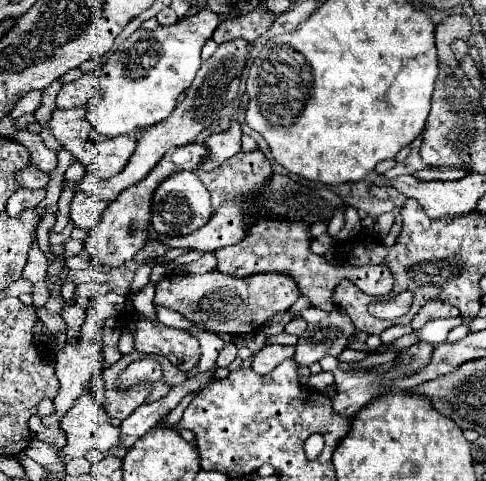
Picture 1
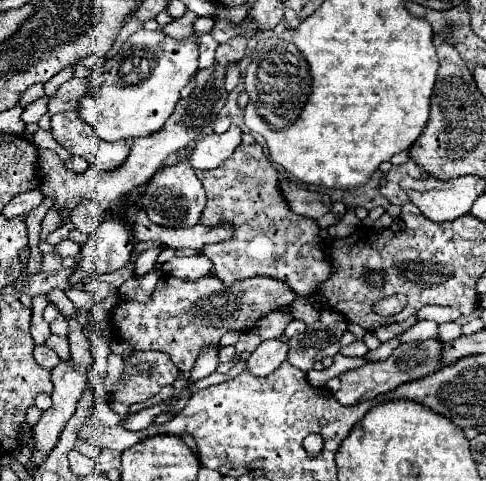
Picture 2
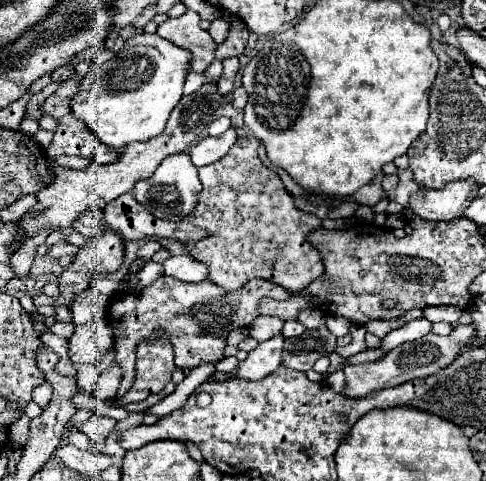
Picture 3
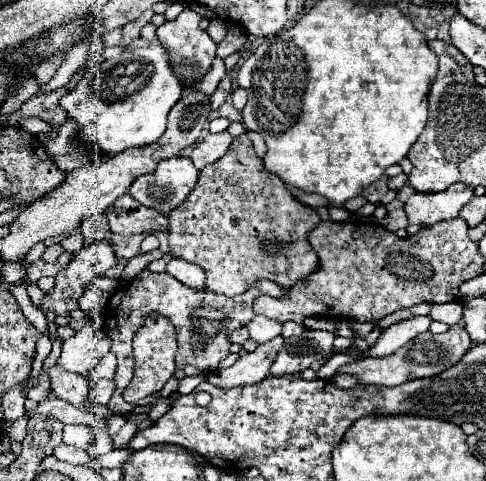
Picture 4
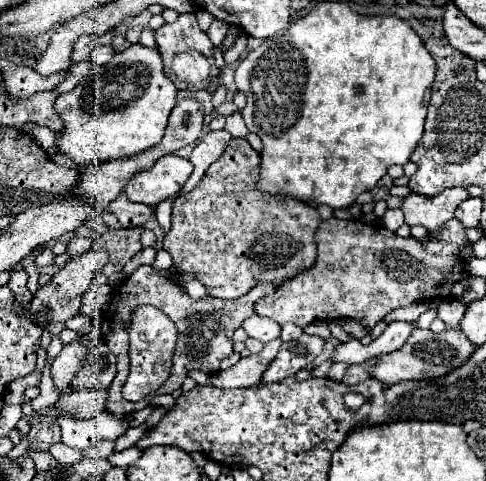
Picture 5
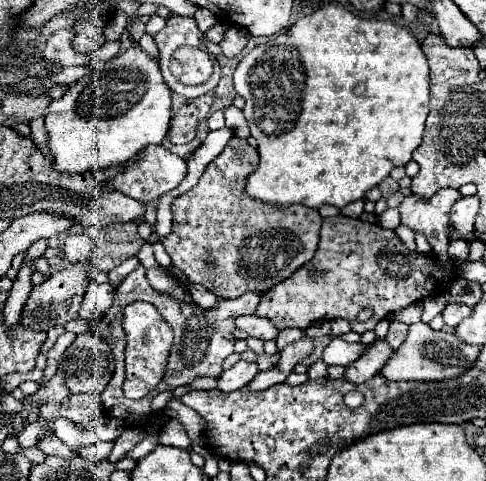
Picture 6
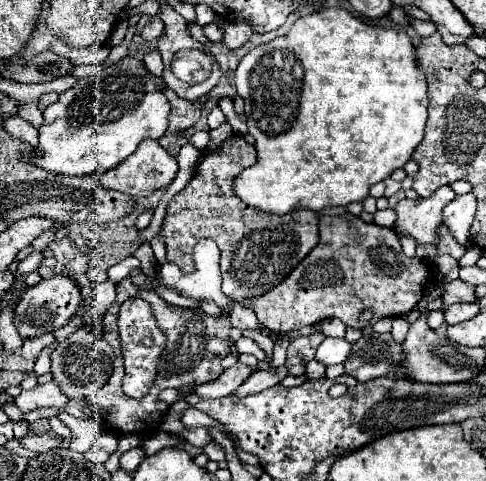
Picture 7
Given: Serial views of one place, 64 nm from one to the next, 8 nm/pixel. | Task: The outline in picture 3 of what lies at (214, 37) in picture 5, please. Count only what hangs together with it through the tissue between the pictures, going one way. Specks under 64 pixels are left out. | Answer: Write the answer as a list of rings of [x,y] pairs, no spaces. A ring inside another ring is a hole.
[[[216,18],[214,22],[212,22],[212,26],[210,26],[210,36],[214,38],[214,42],[224,42],[226,38],[228,38],[228,32],[230,32],[230,24],[226,22],[226,20],[222,20],[222,18]]]

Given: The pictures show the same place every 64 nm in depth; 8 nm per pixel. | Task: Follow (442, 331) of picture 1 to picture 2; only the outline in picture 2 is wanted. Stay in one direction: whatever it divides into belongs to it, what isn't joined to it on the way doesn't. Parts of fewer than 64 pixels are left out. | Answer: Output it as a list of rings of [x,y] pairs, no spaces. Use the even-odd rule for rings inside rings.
[[[416,322],[408,332],[398,336],[402,342],[418,342],[428,338],[438,338],[438,324],[436,322]]]

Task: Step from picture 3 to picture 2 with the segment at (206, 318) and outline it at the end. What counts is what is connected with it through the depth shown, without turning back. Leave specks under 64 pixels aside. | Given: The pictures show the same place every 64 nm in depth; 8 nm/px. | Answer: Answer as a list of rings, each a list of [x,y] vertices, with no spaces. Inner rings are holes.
[[[160,276],[154,296],[148,304],[124,300],[112,314],[116,336],[132,344],[133,350],[158,350],[166,352],[180,370],[192,370],[202,346],[218,344],[224,332],[248,332],[256,322],[272,310],[290,306],[296,294],[288,284],[266,276],[240,280],[224,286],[216,276],[202,276],[198,280],[182,280],[176,276]]]

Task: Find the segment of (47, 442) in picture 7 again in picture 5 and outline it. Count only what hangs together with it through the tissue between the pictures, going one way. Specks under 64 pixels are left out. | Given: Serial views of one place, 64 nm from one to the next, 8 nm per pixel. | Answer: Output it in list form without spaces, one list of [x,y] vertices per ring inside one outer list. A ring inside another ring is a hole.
[[[62,442],[54,444],[54,446],[50,448],[50,454],[52,454],[58,462],[62,462],[62,464],[76,464],[76,462],[84,460],[84,454],[82,454],[80,450],[70,448],[70,446],[62,444]]]

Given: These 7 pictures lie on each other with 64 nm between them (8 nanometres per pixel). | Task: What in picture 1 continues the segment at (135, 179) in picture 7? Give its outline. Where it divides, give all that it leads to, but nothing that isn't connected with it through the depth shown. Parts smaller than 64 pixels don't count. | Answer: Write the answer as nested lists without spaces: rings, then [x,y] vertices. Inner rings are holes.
[[[178,172],[164,180],[152,200],[152,228],[162,236],[186,236],[202,228],[212,218],[210,192],[194,172]]]

